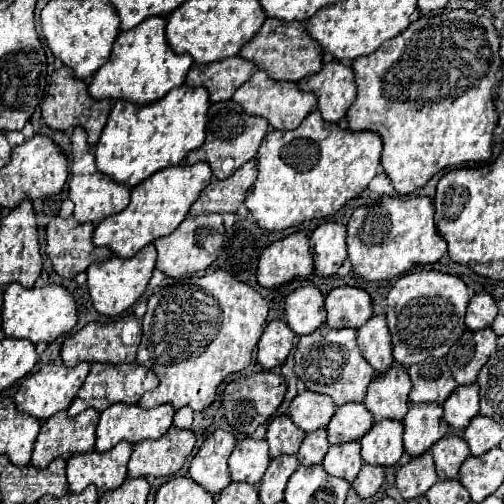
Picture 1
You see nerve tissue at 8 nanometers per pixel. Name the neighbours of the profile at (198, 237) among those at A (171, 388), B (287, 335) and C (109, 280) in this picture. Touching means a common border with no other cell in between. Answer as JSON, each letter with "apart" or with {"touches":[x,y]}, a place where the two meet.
{"A":{"touches":[184,276]},"B":"apart","C":{"touches":[156,254]}}

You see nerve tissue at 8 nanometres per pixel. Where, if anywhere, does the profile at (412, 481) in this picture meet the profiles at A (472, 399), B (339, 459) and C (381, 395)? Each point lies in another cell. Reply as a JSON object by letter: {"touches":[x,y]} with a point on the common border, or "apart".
{"A":"apart","B":"apart","C":"apart"}

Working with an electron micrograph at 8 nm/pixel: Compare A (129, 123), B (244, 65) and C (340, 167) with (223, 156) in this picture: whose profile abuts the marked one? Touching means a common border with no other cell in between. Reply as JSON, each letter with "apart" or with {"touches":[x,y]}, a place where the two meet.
{"A":{"touches":[204,134]},"B":{"touches":[221,101]},"C":{"touches":[260,145]}}

